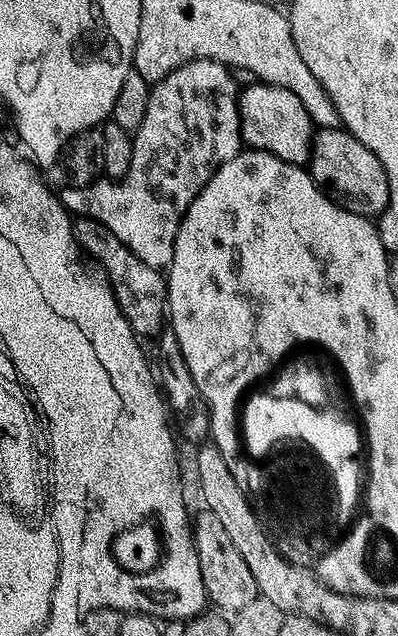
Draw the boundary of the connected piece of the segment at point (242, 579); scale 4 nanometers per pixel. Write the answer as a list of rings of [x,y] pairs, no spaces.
[[[201,509],[197,515],[195,512],[192,542],[196,545],[196,556],[200,561],[202,579],[208,590],[209,600],[217,608],[228,613],[239,613],[246,609],[246,605],[250,605],[250,601],[258,598],[254,573],[250,573],[250,565],[246,565],[242,553],[238,553],[238,548],[234,546],[230,532],[218,517],[218,513],[207,509]]]

